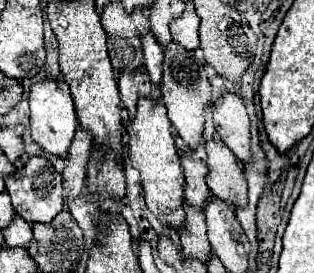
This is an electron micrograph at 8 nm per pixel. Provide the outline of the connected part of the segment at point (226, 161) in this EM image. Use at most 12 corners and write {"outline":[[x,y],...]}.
{"outline":[[206,141],[206,185],[212,195],[244,207],[248,189],[236,155]]}

